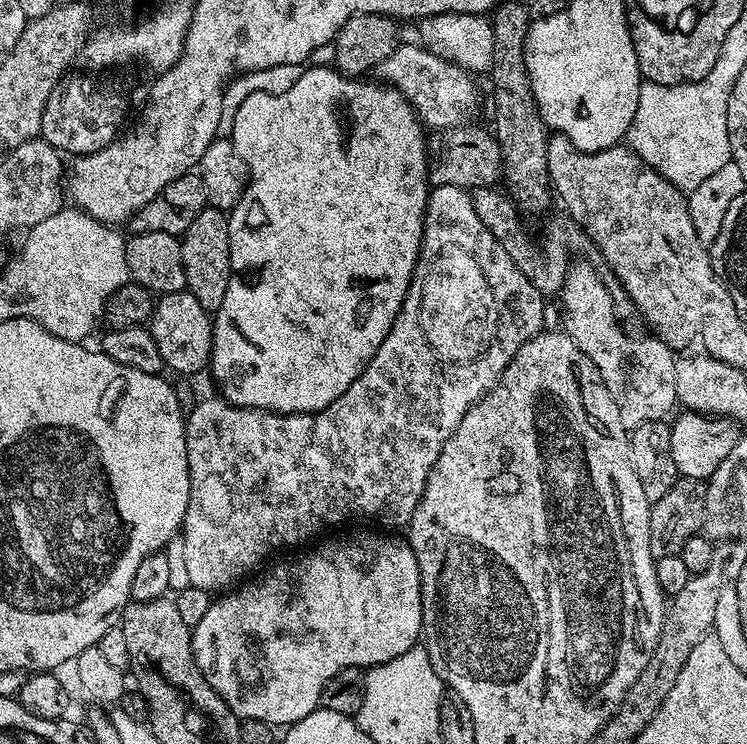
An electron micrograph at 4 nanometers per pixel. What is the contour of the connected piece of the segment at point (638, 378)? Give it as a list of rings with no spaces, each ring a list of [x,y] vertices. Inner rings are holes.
[[[572,262],[568,267],[565,282],[558,293],[558,304],[562,309],[562,328],[573,342],[594,362],[602,382],[608,393],[612,395],[612,402],[618,406],[620,417],[625,426],[635,426],[647,420],[664,420],[672,407],[677,407],[678,401],[674,390],[674,370],[676,356],[663,340],[655,335],[627,336],[616,322],[616,304],[608,293],[595,268],[584,262]]]

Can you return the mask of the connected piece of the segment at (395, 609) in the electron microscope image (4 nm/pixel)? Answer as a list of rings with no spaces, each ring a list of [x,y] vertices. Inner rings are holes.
[[[372,530],[376,532],[356,532],[353,536],[344,536],[341,540],[328,540],[325,544],[320,544],[317,548],[312,548],[309,552],[304,552],[301,556],[296,556],[293,560],[284,560],[281,564],[276,564],[264,577],[261,578],[260,584],[252,584],[249,588],[237,587],[235,590],[237,592],[229,591],[227,594],[229,596],[224,596],[219,600],[219,598],[213,599],[210,610],[206,610],[205,616],[202,618],[202,622],[198,622],[198,626],[192,629],[192,651],[196,653],[196,661],[198,666],[202,670],[202,674],[210,682],[210,686],[214,686],[214,690],[221,696],[226,702],[226,706],[230,706],[230,710],[233,714],[240,717],[241,720],[261,720],[266,722],[269,726],[277,726],[276,724],[284,724],[283,726],[291,726],[297,724],[302,718],[306,718],[306,714],[316,711],[317,708],[321,707],[321,696],[323,694],[323,688],[328,682],[339,671],[343,668],[354,667],[361,670],[367,670],[372,667],[373,664],[381,664],[382,662],[390,662],[390,658],[398,658],[398,654],[406,654],[406,650],[417,647],[418,641],[421,639],[420,631],[425,627],[422,622],[422,577],[420,571],[418,570],[418,558],[414,554],[414,550],[408,544],[407,539],[398,537],[396,534],[385,534],[380,530]]]

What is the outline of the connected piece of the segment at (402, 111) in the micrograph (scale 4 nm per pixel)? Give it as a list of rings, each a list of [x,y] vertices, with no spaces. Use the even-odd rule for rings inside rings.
[[[305,67],[301,71],[298,82],[294,82],[294,86],[290,86],[290,90],[286,90],[277,96],[271,96],[269,92],[251,92],[250,95],[243,97],[239,101],[240,105],[236,108],[236,113],[232,116],[232,133],[230,139],[234,150],[238,150],[238,154],[242,154],[242,158],[248,167],[248,182],[244,189],[244,197],[236,203],[235,208],[231,209],[228,216],[228,233],[230,234],[230,266],[232,267],[232,277],[230,278],[230,286],[226,286],[226,298],[222,298],[222,306],[214,313],[212,322],[212,358],[210,361],[210,373],[216,379],[216,384],[220,387],[219,395],[227,400],[229,404],[236,405],[237,408],[261,408],[264,412],[321,412],[326,406],[330,406],[330,402],[334,402],[334,398],[338,398],[342,394],[346,394],[346,390],[350,390],[350,382],[354,382],[360,375],[364,373],[364,367],[372,361],[374,354],[378,350],[378,346],[382,346],[382,342],[386,338],[386,334],[390,330],[390,326],[394,326],[394,318],[400,312],[402,302],[408,293],[408,287],[412,281],[412,271],[416,265],[416,259],[420,253],[420,243],[422,242],[422,234],[424,233],[424,211],[426,210],[426,202],[430,185],[428,182],[428,165],[430,163],[430,152],[424,149],[424,132],[426,133],[425,125],[422,123],[419,116],[416,114],[415,108],[404,97],[403,93],[396,87],[391,87],[387,83],[368,80],[372,78],[353,78],[345,76],[343,72],[335,67],[329,68],[308,68]],[[340,112],[348,119],[348,132],[344,129],[344,124],[340,121]]]

